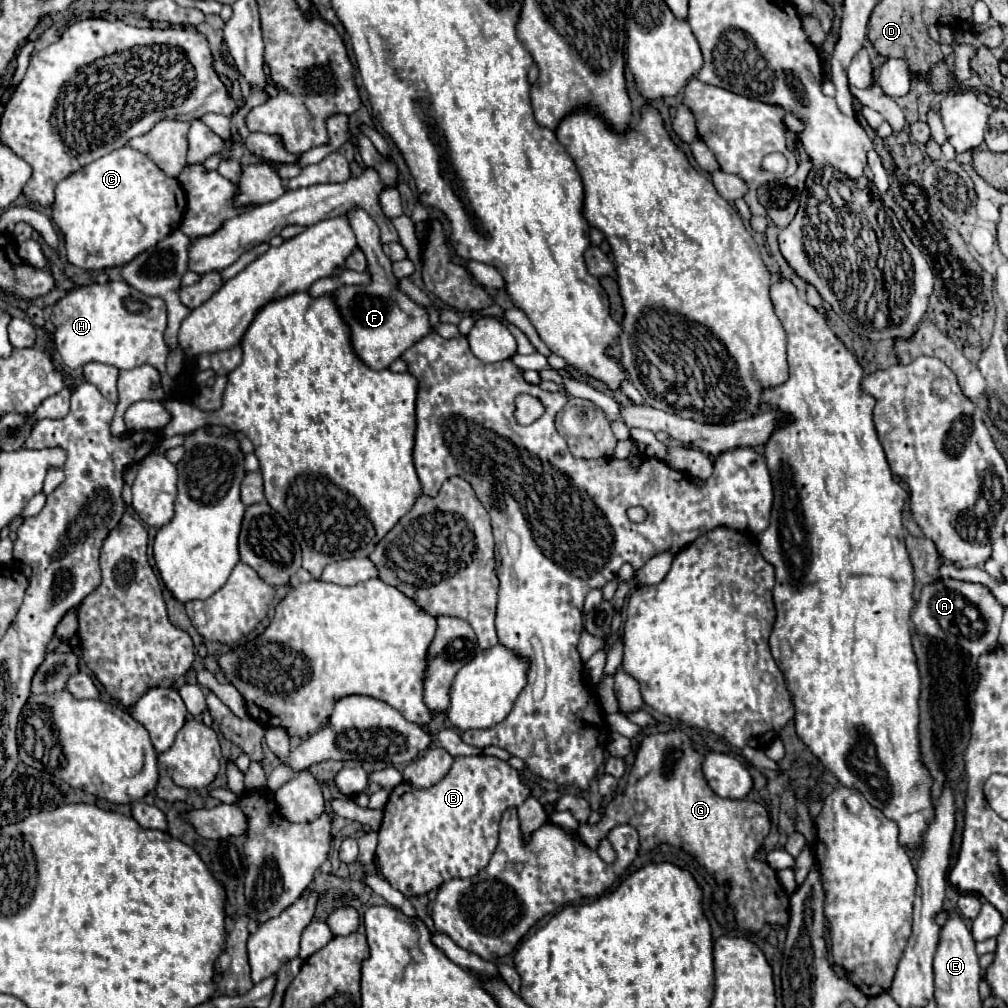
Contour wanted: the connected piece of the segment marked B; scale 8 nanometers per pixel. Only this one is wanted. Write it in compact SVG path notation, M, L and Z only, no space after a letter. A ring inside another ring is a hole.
M487 755L455 757L449 773L429 789L417 789L403 781L391 791L379 827L379 845L375 857L383 879L405 897L415 897L437 889L449 879L477 875L477 871L489 863L497 847L499 821L503 811L507 807L519 807L527 797L531 797L531 789L521 781L517 769L513 769L507 761Z

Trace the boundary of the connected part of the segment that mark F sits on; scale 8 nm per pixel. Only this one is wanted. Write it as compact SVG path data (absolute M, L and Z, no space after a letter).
M355 209L347 213L347 217L351 219L357 245L366 256L371 283L339 287L335 291L337 305L345 323L351 327L351 341L355 353L371 369L387 369L397 357L401 357L409 347L413 347L413 343L421 341L431 331L429 313L423 305L415 303L399 289L399 279L391 271L391 261L381 251L377 223L363 209Z

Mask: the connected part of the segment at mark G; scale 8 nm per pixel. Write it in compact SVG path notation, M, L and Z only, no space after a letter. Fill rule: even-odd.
M683 731L647 735L635 753L635 761L651 761L651 769L649 769L649 765L633 765L631 767L625 791L613 797L613 801L605 807L601 821L595 823L593 827L585 827L585 825L579 827L579 837L585 841L585 845L595 849L599 839L605 837L615 825L627 823L627 825L637 829L643 849L649 851L659 843L669 843L669 845L681 847L687 853L695 855L695 859L717 881L729 881L731 883L729 903L735 909L737 923L741 925L741 929L759 931L765 923L787 925L789 923L789 895L785 893L783 887L779 891L781 883L779 883L777 875L763 875L763 871L765 871L763 863L753 859L755 853L759 851L759 847L763 845L763 839L769 835L769 829L771 829L767 809L763 805L751 803L747 799L731 801L731 799L721 799L719 795L715 795L713 789L709 787L709 783L705 783L705 775L701 775L703 755L699 755L693 741Z

